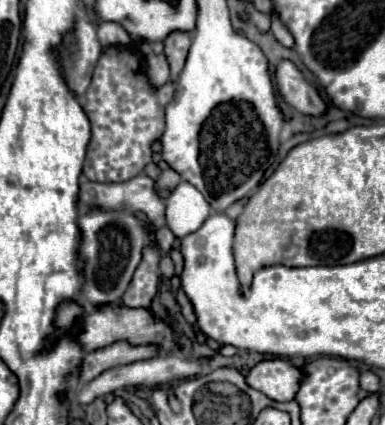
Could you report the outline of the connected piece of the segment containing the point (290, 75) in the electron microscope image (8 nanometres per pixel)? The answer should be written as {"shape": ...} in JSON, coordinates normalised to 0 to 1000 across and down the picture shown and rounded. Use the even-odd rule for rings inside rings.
{"shape":[[[727,141],[727,151],[717,155],[717,202],[727,226],[784,268],[826,273],[847,259],[847,245],[821,216],[821,207],[753,141]]]}

